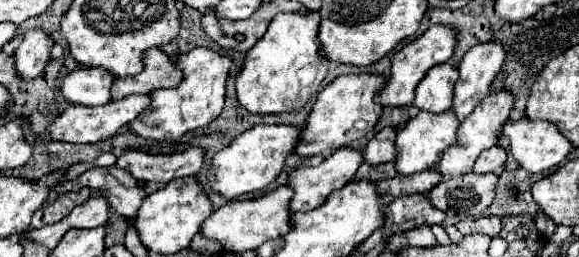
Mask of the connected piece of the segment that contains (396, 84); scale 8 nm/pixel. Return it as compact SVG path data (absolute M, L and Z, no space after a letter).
M434 24L420 38L416 38L414 42L406 44L400 52L396 52L392 56L392 74L390 74L384 90L376 96L378 104L384 104L384 106L408 106L408 104L412 104L414 90L416 90L418 82L426 76L426 72L432 66L446 62L454 54L454 46L458 42L456 36L458 36L458 28L456 26Z

